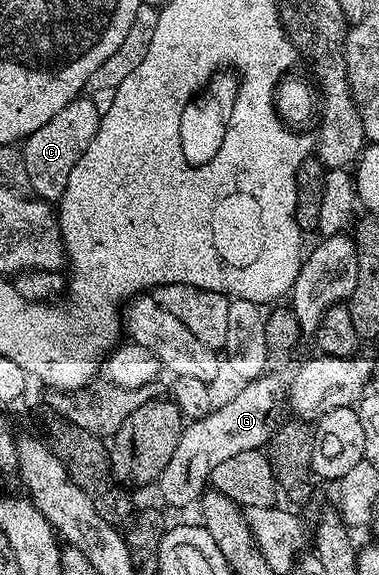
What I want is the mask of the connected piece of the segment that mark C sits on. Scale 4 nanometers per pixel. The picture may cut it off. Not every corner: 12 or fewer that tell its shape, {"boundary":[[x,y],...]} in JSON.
{"boundary":[[89,97],[22,140],[27,182],[57,201],[99,128]]}

